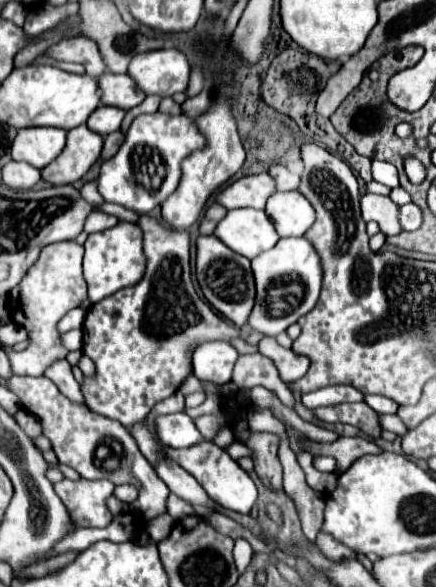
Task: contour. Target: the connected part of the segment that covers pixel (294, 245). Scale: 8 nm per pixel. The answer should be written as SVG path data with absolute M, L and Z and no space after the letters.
M306 237L280 239L270 251L252 259L256 279L256 305L250 315L250 327L264 335L276 337L314 309L322 289L322 261Z

